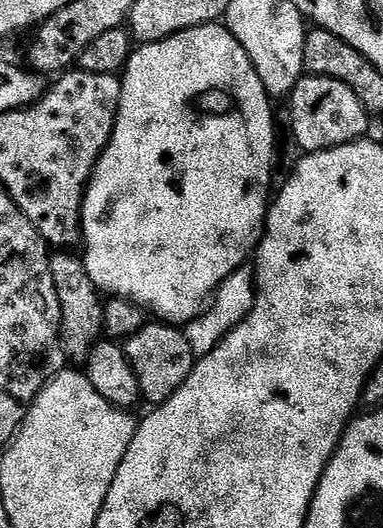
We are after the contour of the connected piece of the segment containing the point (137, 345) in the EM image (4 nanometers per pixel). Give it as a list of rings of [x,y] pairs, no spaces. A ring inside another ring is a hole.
[[[148,323],[135,337],[128,339],[125,348],[143,392],[142,400],[148,401],[148,406],[151,407],[165,404],[183,386],[197,360],[193,355],[193,347],[189,347],[186,332],[166,323]]]

